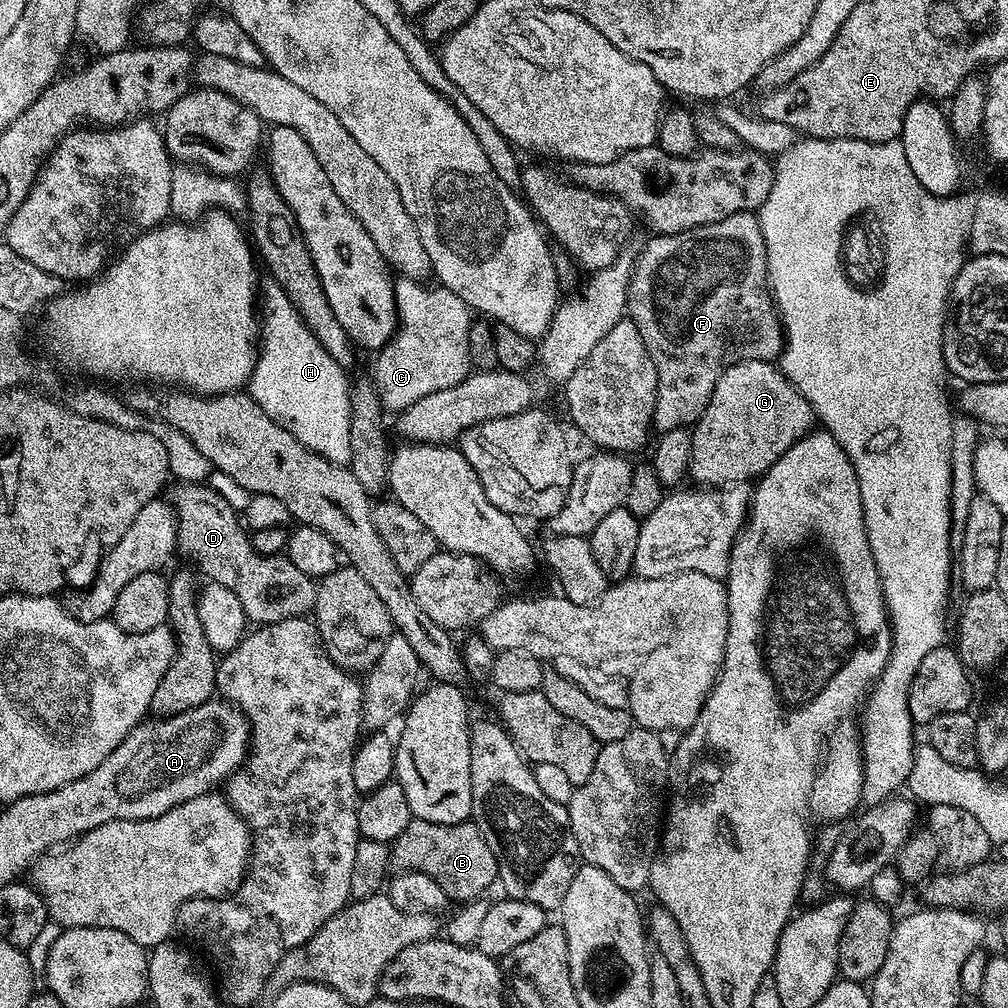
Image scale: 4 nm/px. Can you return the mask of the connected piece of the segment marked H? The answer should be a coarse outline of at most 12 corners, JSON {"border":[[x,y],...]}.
{"border":[[287,296],[262,312],[250,394],[347,465],[350,380]]}

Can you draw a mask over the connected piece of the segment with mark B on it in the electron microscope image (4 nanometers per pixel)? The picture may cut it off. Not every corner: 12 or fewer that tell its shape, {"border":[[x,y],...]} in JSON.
{"border":[[413,818],[391,845],[453,901],[485,895],[498,862],[475,823]]}

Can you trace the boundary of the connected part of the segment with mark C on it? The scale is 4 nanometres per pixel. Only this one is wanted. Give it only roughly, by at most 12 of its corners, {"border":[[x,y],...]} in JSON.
{"border":[[394,287],[399,326],[375,353],[380,403],[399,414],[470,375],[468,304]]}

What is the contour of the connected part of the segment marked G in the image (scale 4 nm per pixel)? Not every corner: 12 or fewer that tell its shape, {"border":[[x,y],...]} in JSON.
{"border":[[775,363],[718,378],[691,429],[691,479],[759,478],[813,431]]}

